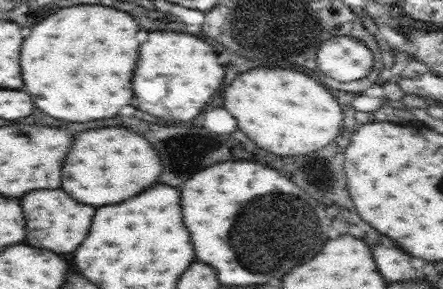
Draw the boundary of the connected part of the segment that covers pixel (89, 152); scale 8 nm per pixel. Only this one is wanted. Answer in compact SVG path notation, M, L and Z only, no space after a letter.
M94 128L80 132L62 166L62 190L90 206L116 204L158 182L162 162L152 144L128 128Z

